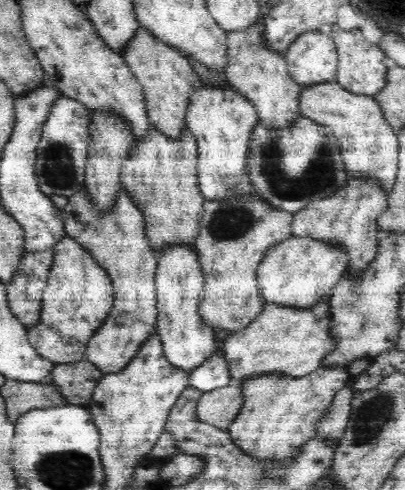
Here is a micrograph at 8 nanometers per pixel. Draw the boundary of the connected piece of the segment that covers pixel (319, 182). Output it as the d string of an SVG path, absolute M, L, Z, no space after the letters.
M297 116L293 124L285 128L265 127L265 123L259 121L250 134L248 153L245 156L245 175L252 188L277 208L296 213L309 203L323 200L345 184L347 174L333 131L309 117Z

